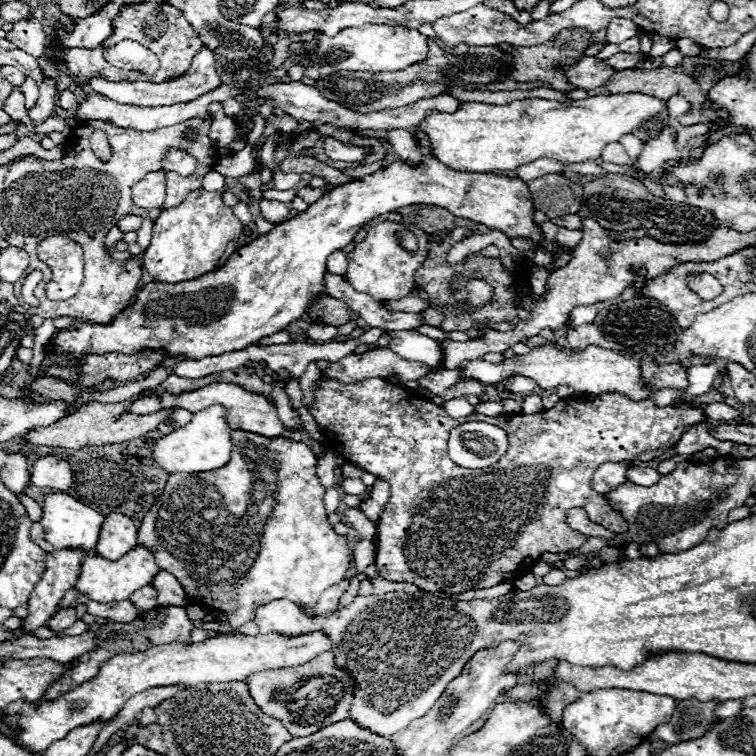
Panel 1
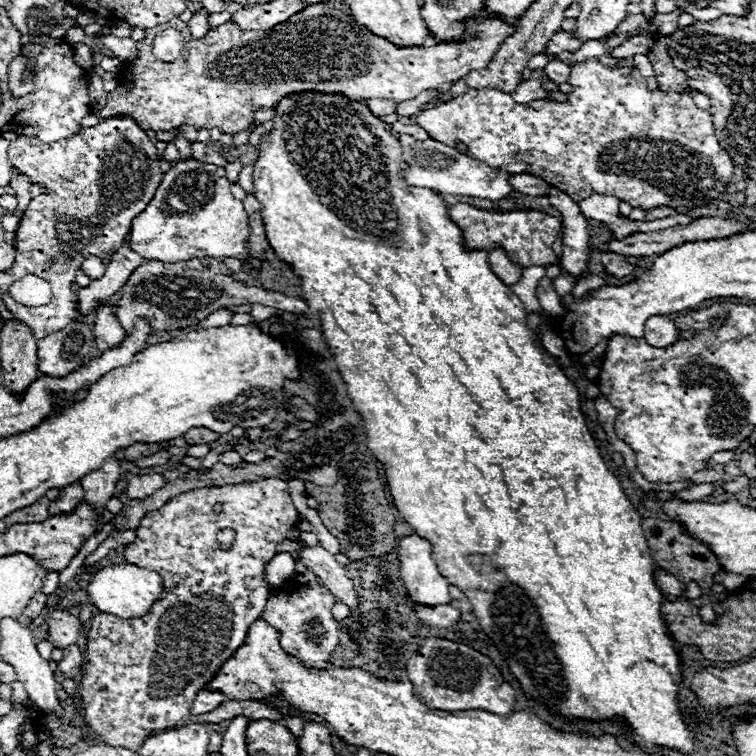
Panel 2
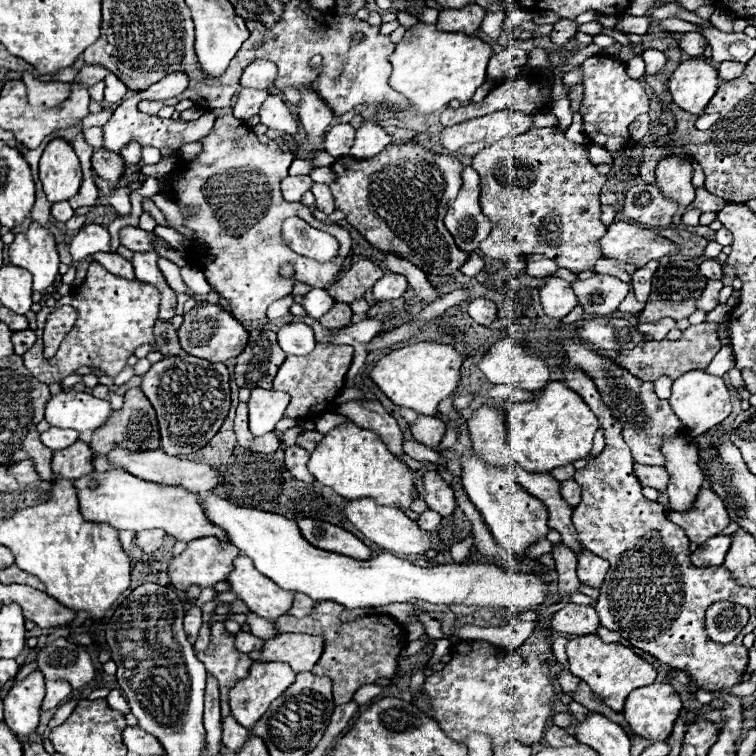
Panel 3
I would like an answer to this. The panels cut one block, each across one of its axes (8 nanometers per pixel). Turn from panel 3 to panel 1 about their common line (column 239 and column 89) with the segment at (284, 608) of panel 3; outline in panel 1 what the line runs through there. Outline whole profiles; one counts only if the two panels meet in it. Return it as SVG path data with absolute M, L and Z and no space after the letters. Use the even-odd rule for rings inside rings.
M144 546L132 548L132 552L126 552L120 560L104 560L100 556L88 556L88 560L84 560L84 568L80 572L80 584L76 584L76 590L80 590L80 594L86 594L90 600L96 600L100 604L112 600L120 602L130 598L132 592L152 584L156 572L160 572L160 568L156 566L152 552Z

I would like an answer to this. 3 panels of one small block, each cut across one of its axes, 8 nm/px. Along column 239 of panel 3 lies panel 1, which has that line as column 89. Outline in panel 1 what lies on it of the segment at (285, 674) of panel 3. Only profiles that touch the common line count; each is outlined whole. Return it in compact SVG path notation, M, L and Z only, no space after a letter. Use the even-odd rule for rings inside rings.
M322 630L292 636L292 638L284 634L258 634L258 636L228 634L228 636L206 638L204 642L198 644L172 642L166 646L154 646L138 654L118 654L100 668L100 674L94 680L84 682L82 686L62 694L58 700L44 702L40 708L34 708L30 702L16 702L10 704L2 712L2 716L20 712L22 718L18 720L18 726L22 728L22 734L16 734L20 744L30 752L44 752L54 740L64 738L72 728L90 724L94 720L114 718L126 700L130 700L134 694L140 694L148 688L172 686L172 684L196 686L196 684L210 684L210 682L236 682L236 680L244 682L250 674L256 672L304 666L306 662L330 650L332 650L332 642Z

